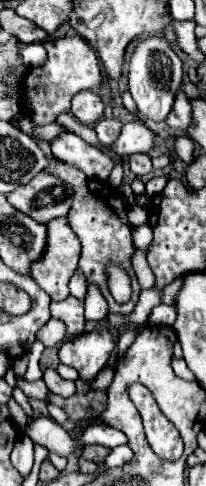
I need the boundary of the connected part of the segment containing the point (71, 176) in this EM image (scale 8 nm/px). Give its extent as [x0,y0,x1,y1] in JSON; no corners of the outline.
[33,138,139,314]

